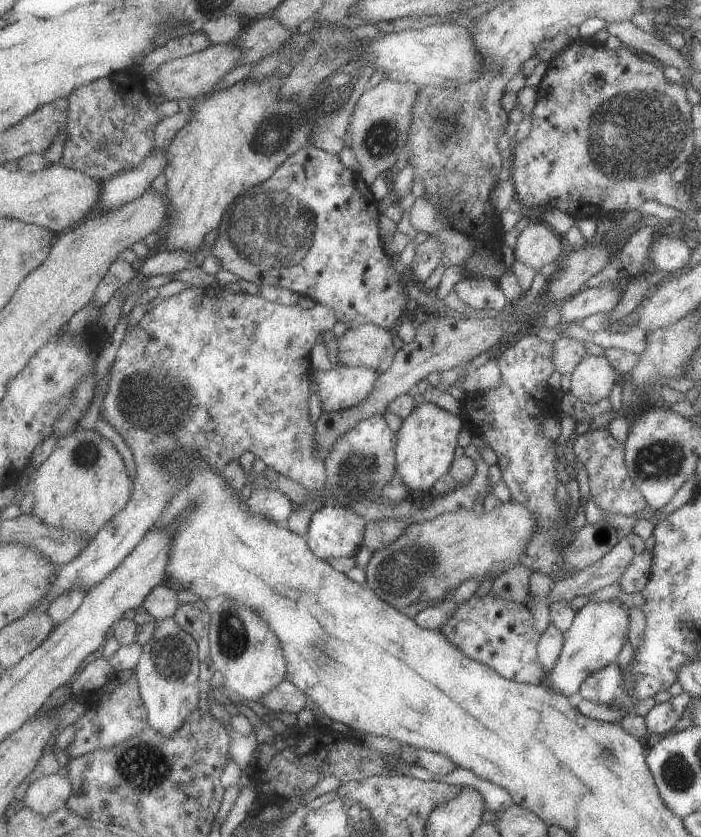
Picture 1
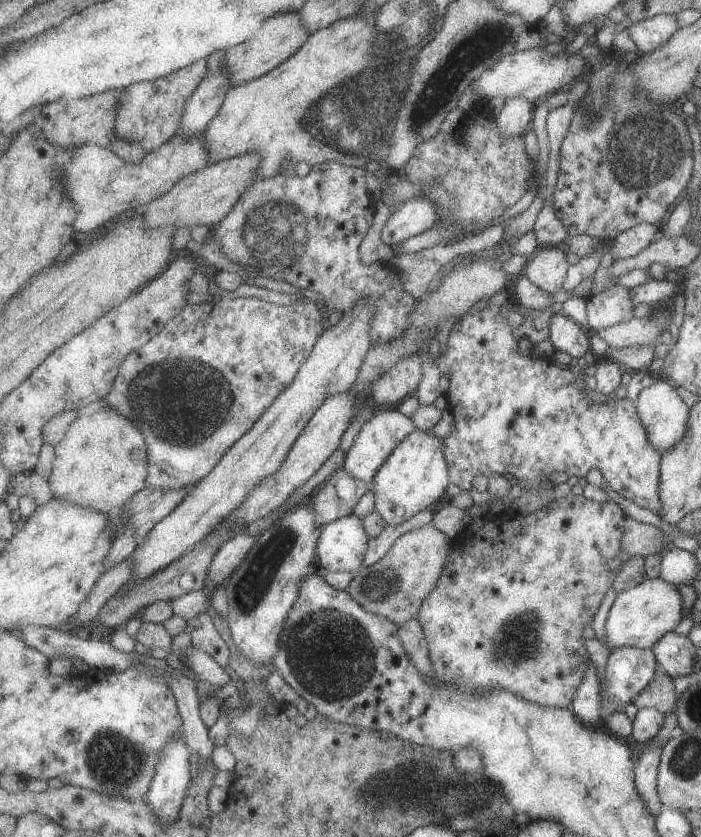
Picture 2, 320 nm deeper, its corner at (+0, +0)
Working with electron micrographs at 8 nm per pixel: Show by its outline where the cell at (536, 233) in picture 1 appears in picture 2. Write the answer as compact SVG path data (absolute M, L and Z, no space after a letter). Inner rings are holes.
M538 246L526 258L522 273L539 290L553 293L562 289L567 268L566 254L561 250L555 246Z

